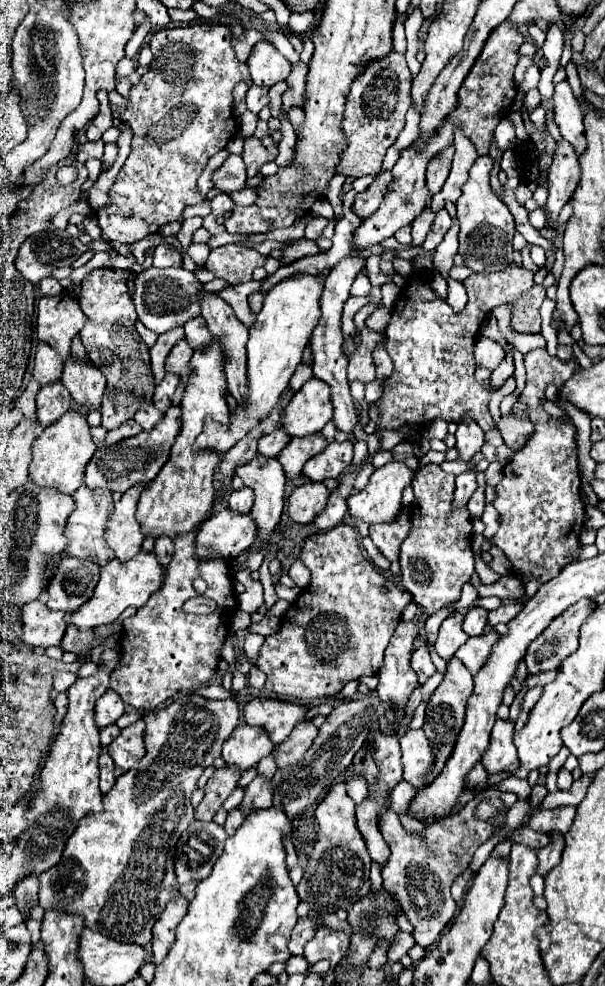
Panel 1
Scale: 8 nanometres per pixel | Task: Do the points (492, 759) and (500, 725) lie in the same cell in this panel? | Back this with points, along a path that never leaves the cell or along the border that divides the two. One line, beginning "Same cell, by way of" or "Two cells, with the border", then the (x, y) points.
Same cell, by way of (505, 749)

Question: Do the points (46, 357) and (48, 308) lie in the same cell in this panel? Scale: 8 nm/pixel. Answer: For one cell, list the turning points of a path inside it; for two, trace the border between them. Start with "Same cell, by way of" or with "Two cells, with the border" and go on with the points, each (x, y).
Two cells, with the border (38, 340), (42, 340), (43, 342), (47, 342), (47, 344), (50, 344), (58, 352), (58, 355), (63, 360)

